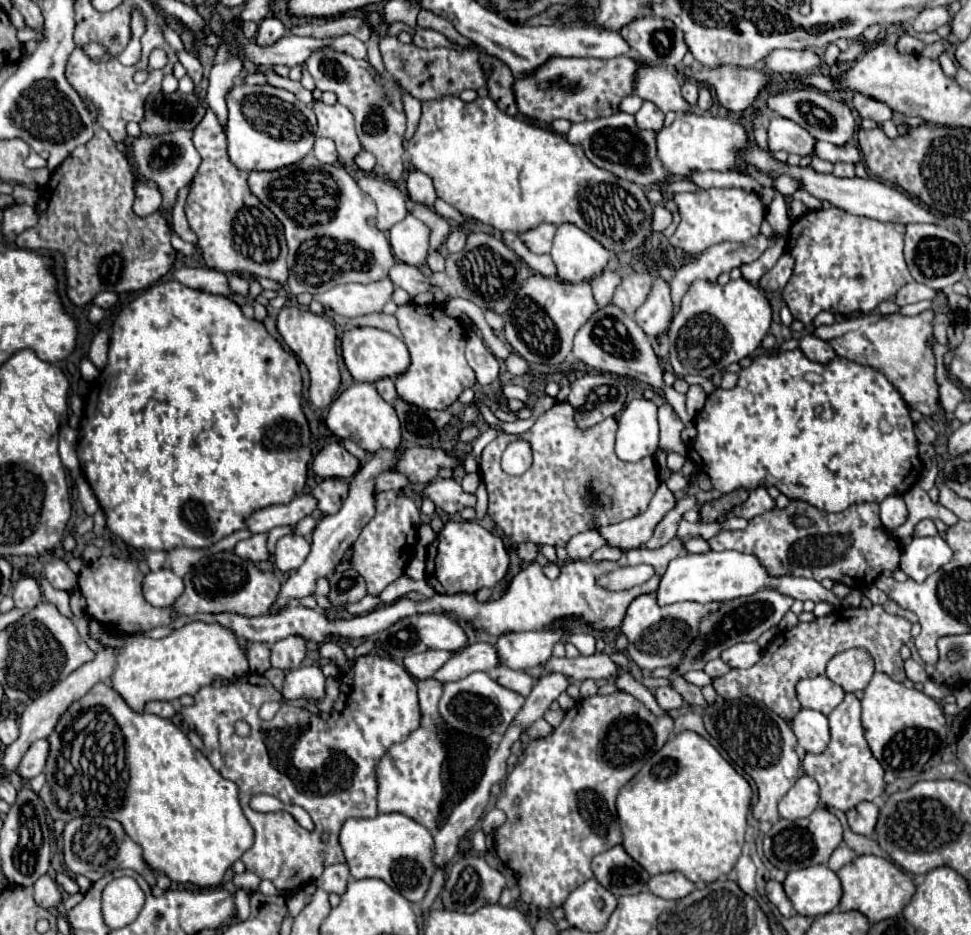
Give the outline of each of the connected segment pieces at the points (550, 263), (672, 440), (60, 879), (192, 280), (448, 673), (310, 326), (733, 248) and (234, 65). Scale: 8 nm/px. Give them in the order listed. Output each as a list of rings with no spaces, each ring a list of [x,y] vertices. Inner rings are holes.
[[[504,232],[504,242],[534,270],[534,272],[538,272],[538,274],[542,274],[542,276],[546,276],[546,278],[556,278],[556,264],[554,264],[554,260],[552,260],[552,256],[550,254],[532,254],[522,242],[520,242],[520,238],[516,236],[516,234],[512,234],[512,232]]]
[[[670,404],[658,408],[658,422],[660,422],[660,450],[678,452],[686,456],[686,444],[680,438],[684,426]]]
[[[60,872],[60,874],[56,874],[56,882],[64,888],[64,891],[70,895],[76,894],[76,892],[80,892],[80,888],[78,888],[78,884],[68,876],[68,874],[64,874],[64,872]]]
[[[182,266],[178,270],[174,270],[174,278],[178,282],[182,282],[184,286],[190,288],[198,288],[204,292],[216,292],[220,296],[228,296],[232,300],[236,300],[238,304],[244,304],[246,300],[240,294],[230,294],[228,290],[228,276],[224,272],[212,270],[212,268],[190,268],[190,266]]]
[[[480,642],[480,644],[470,644],[466,648],[462,648],[456,656],[452,656],[436,674],[434,678],[440,680],[442,684],[446,682],[454,682],[460,680],[464,676],[468,676],[470,672],[476,670],[490,670],[494,666],[500,664],[500,654],[498,650],[488,644],[488,642]]]
[[[284,306],[278,314],[278,332],[284,344],[306,364],[310,372],[310,402],[316,408],[326,408],[334,400],[340,386],[340,370],[338,370],[338,354],[336,354],[336,328],[324,316],[302,312],[296,306]]]
[[[758,234],[756,238],[750,238],[748,242],[742,242],[742,244],[736,244],[736,242],[724,242],[724,244],[710,246],[710,248],[708,248],[708,250],[704,250],[704,252],[702,252],[702,256],[698,256],[694,262],[684,264],[684,266],[676,272],[674,280],[670,282],[674,312],[678,312],[678,310],[680,310],[680,302],[682,302],[684,294],[688,292],[688,288],[690,288],[690,284],[692,284],[694,280],[708,280],[708,282],[716,284],[716,280],[718,280],[718,276],[720,276],[720,274],[730,272],[732,268],[740,268],[740,266],[744,266],[744,264],[750,264],[750,262],[758,260],[758,258],[762,256],[762,252],[764,252],[768,246],[770,246],[770,238],[766,238],[766,236]]]
[[[226,46],[216,50],[206,100],[212,106],[212,110],[216,112],[216,116],[220,118],[222,126],[224,126],[224,118],[228,114],[224,98],[226,98],[228,90],[234,86],[234,80],[240,76],[240,72],[242,72],[242,58],[238,54],[232,54],[230,48],[226,48]]]

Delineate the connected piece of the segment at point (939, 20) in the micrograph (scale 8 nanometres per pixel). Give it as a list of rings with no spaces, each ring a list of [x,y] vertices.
[[[944,6],[928,8],[928,10],[922,10],[920,16],[914,20],[914,30],[916,32],[934,32],[936,28],[948,24],[948,20],[950,20],[948,8],[944,8]]]

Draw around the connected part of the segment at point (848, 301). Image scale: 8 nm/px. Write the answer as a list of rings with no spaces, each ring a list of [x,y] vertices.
[[[834,206],[828,210],[808,210],[800,216],[788,232],[786,248],[794,256],[796,266],[782,290],[792,316],[806,328],[812,328],[816,314],[822,310],[840,316],[852,316],[858,310],[868,314],[880,302],[894,298],[904,284],[912,282],[902,254],[904,230],[902,224],[852,216]]]

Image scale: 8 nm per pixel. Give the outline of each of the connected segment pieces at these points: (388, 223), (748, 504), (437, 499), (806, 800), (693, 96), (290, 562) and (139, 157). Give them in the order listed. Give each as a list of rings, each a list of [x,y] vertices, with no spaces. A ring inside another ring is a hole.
[[[368,174],[358,180],[358,186],[366,194],[370,194],[378,206],[378,216],[376,216],[378,230],[382,232],[390,230],[396,222],[400,222],[408,214],[406,194],[394,182]]]
[[[760,486],[760,488],[752,490],[750,496],[748,496],[748,500],[746,500],[742,506],[736,506],[736,508],[732,510],[732,514],[750,520],[750,518],[754,518],[756,514],[762,514],[762,512],[772,510],[774,506],[776,506],[776,504],[774,504],[774,500],[770,498],[770,494],[766,492],[766,488]]]
[[[436,478],[428,486],[424,486],[420,496],[430,498],[436,504],[436,508],[440,508],[448,514],[456,514],[466,506],[476,506],[476,496],[464,492],[456,480]]]
[[[802,776],[796,784],[786,792],[786,796],[778,804],[780,818],[800,820],[810,816],[818,808],[818,784],[814,778]]]
[[[686,80],[682,84],[682,98],[688,102],[688,104],[696,104],[698,100],[698,84],[692,82],[692,80]]]
[[[300,534],[282,536],[276,542],[274,564],[282,572],[292,572],[292,570],[298,570],[304,564],[308,554],[310,554],[310,544],[306,542],[304,536],[300,536]]]
[[[176,130],[176,132],[166,132],[166,134],[158,134],[158,136],[138,136],[134,138],[132,146],[130,146],[130,156],[132,156],[132,164],[136,174],[146,180],[156,184],[156,188],[162,194],[162,208],[164,210],[172,210],[172,206],[176,204],[178,192],[186,186],[192,184],[198,168],[200,168],[200,154],[196,150],[196,146],[192,144],[192,130]]]

